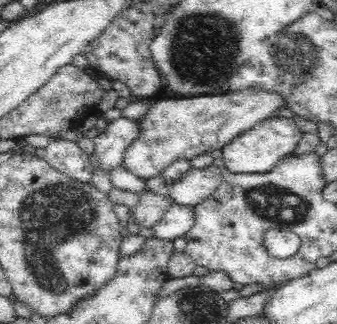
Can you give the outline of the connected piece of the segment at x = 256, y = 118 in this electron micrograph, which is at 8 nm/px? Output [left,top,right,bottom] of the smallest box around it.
[121,89,287,180]

